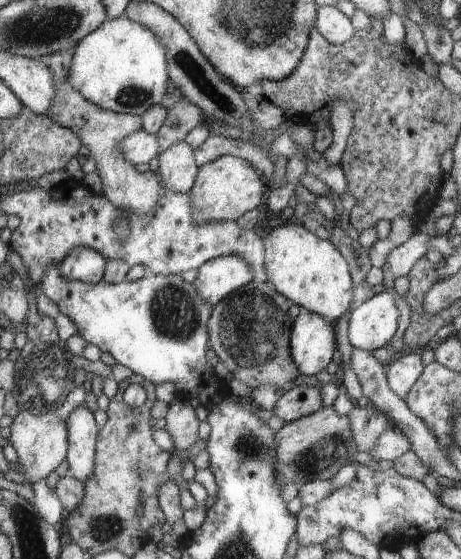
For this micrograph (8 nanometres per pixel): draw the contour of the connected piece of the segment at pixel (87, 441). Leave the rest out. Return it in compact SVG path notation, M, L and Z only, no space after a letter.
M84 403L70 413L65 425L69 431L66 457L69 474L85 482L96 466L98 424L94 420L94 414Z

